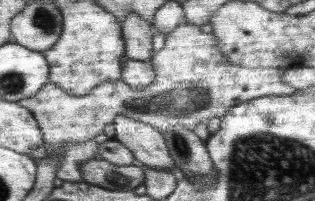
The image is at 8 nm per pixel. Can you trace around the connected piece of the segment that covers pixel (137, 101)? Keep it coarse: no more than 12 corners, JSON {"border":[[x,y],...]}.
{"border":[[186,22],[156,78],[76,96],[47,82],[17,103],[44,143],[94,139],[118,115],[164,133],[296,91],[287,68],[230,65]]}

